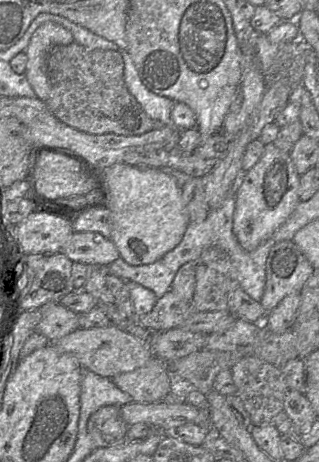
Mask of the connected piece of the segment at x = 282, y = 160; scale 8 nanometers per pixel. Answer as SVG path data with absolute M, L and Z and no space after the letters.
M273 143L265 145L259 161L241 174L235 188L233 231L243 249L256 249L288 218L300 201L298 188L299 175L289 152L281 151Z

